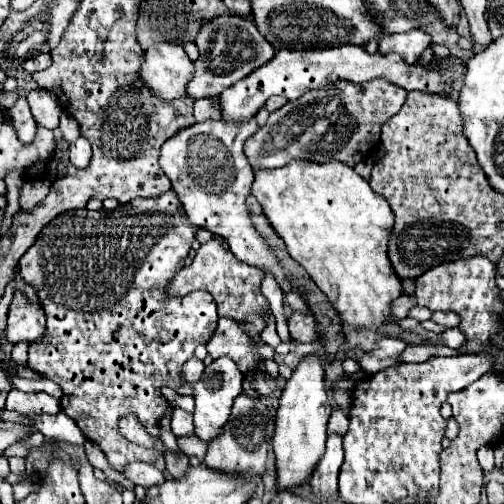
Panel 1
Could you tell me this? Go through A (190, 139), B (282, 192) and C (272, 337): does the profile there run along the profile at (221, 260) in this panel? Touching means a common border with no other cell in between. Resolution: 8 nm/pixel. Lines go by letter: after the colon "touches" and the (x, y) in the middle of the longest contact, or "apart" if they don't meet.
A: touches (238, 257)
B: apart
C: touches (265, 320)

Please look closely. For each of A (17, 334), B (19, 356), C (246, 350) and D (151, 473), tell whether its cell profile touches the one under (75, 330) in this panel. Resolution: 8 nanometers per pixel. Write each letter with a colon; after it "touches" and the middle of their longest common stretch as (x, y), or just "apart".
A: touches (45, 324)
B: touches (27, 354)
C: touches (214, 331)
D: touches (145, 463)

